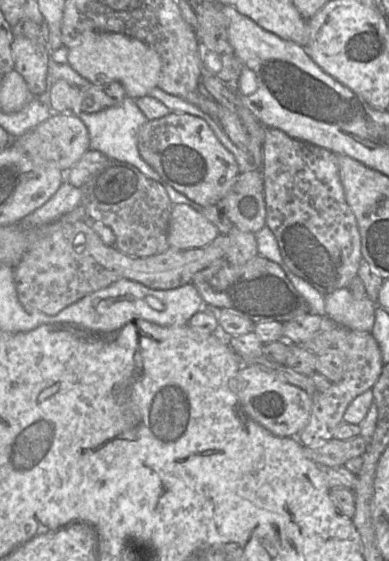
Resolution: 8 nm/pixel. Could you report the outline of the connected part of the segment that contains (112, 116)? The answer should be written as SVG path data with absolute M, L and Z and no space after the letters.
M127 96L120 104L106 108L102 111L96 113L84 113L78 111L75 114L80 118L88 130L89 149L102 152L110 160L126 162L135 166L145 176L161 184L174 205L186 204L199 213L202 212L202 208L199 204L190 200L185 195L175 190L171 185L166 183L161 176L140 156L138 151L138 136L141 128L147 122L147 119L137 106L135 99Z

